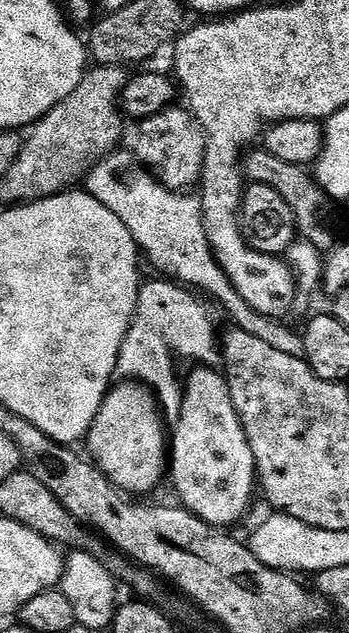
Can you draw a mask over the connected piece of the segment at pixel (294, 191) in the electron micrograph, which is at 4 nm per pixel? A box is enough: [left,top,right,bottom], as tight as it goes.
[241,147,332,251]

